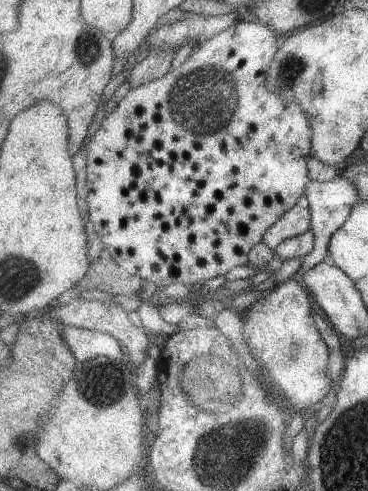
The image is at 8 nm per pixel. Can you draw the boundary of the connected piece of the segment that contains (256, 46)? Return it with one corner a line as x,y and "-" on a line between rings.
240,21
231,24
217,36
209,38
204,44
195,46
185,61
168,74
155,78
143,86
130,88
115,110
107,112
100,128
90,142
83,147
86,157
86,205
88,219
95,222
97,234
101,234
103,244
113,254
113,259
130,274
137,275
143,280
151,280
161,289
172,283
187,284
198,287
205,280
227,274
233,268
249,265
251,250
264,242
265,234
275,222
281,220
299,198
306,195
309,179
309,162
313,152
313,126
305,110
297,104
283,98
281,94
273,94
267,86
269,66
273,64
279,52
279,33
269,26
258,22

